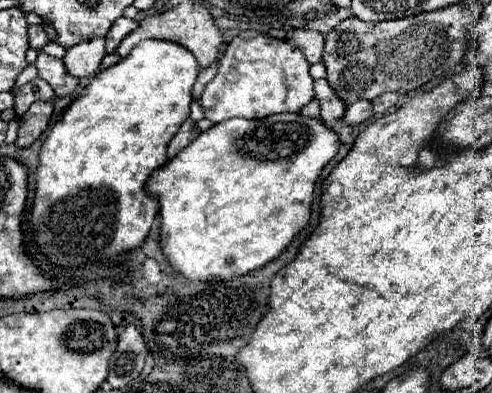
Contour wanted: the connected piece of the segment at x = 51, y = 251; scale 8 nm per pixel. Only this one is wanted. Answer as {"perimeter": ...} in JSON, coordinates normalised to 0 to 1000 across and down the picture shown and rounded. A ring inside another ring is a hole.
{"perimeter":[[[291,102],[266,127],[266,137],[258,148],[246,148],[238,163],[230,163],[222,173],[209,173],[173,219],[169,239],[136,275],[128,300],[104,326],[104,336],[100,336],[100,346],[87,361],[87,377],[83,377],[83,407],[79,407],[79,427],[75,427],[75,443],[71,443],[75,489],[71,489],[67,539],[63,539],[63,565],[67,565],[67,580],[71,580],[71,621],[100,656],[104,672],[128,677],[128,682],[173,677],[173,672],[189,672],[197,651],[201,651],[201,662],[217,667],[222,656],[230,656],[246,641],[270,636],[270,631],[291,621],[291,611],[295,611],[299,590],[307,585],[307,570],[319,550],[319,534],[323,534],[319,499],[299,494],[295,468],[299,468],[303,448],[315,433],[323,433],[327,422],[339,417],[339,372],[343,372],[348,351],[360,341],[360,331],[368,326],[368,316],[376,310],[376,300],[384,300],[384,265],[392,254],[388,229],[392,229],[392,214],[404,193],[404,178],[409,173],[404,173],[404,158],[396,153],[396,142],[380,122],[372,122],[368,112],[356,112],[356,107],[343,107],[343,102]]]}

